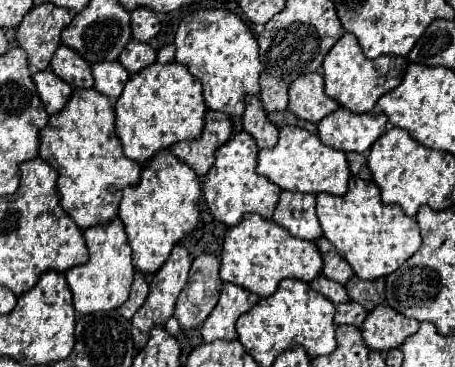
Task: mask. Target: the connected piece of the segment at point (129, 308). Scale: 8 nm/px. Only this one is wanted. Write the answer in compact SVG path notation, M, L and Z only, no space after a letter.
M141 272L135 274L135 280L133 280L133 286L131 286L131 294L129 294L129 300L119 308L119 314L127 320L133 318L133 314L143 306L145 298L149 294L149 282L147 282L147 276L143 276Z

